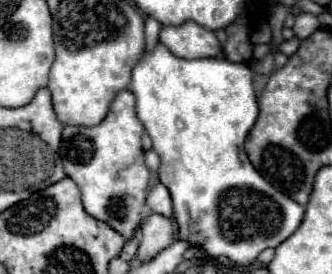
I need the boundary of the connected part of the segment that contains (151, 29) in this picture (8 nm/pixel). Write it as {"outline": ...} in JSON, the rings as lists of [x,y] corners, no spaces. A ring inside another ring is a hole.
{"outline":[[[150,16],[144,20],[144,24],[146,24],[146,44],[154,46],[154,38],[158,38],[160,24],[154,18],[150,18]]]}

